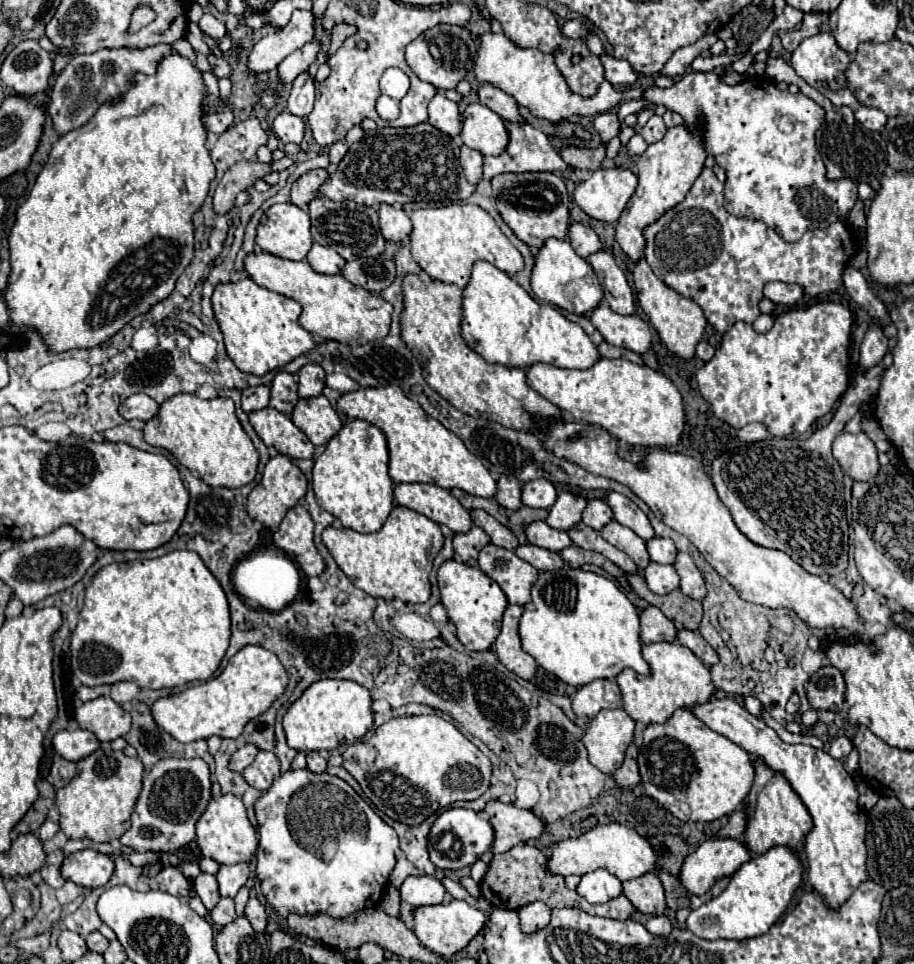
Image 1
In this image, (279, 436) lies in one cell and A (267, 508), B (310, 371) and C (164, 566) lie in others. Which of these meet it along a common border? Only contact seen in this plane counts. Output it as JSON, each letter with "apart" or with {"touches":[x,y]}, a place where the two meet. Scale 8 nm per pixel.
{"A":{"touches":[285,455]},"B":"apart","C":"apart"}

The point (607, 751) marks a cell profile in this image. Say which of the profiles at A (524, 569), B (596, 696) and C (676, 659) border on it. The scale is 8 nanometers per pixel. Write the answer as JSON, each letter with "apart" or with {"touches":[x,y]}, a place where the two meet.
{"A":"apart","B":{"touches":[605,708]},"C":{"touches":[629,715]}}

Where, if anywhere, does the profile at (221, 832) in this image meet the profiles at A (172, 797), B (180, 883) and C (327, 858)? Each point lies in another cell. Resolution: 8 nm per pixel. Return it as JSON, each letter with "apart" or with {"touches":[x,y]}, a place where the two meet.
{"A":{"touches":[197,821]},"B":"apart","C":{"touches":[258,841]}}

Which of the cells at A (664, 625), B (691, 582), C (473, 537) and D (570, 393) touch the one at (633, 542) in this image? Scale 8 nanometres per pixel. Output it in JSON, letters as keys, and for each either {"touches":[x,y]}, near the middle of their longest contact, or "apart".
{"A":"apart","B":"apart","C":"apart","D":"apart"}

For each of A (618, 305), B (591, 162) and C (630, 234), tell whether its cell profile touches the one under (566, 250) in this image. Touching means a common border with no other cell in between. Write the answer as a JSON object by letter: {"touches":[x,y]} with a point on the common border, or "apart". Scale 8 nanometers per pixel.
{"A":{"touches":[597,278]},"B":"apart","C":"apart"}

